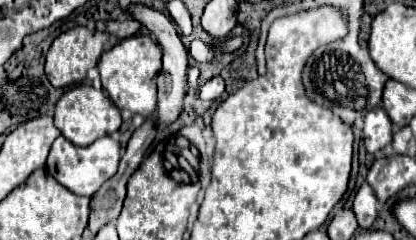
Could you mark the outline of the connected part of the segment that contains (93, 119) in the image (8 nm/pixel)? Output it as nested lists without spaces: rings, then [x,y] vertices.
[[[81,83],[81,85],[75,85],[69,91],[65,91],[61,95],[61,99],[57,101],[55,127],[71,143],[75,143],[79,147],[87,147],[93,141],[97,141],[97,139],[101,139],[105,135],[113,135],[115,131],[119,131],[119,127],[121,127],[121,113],[111,103],[111,99],[107,97],[105,91],[99,91],[99,89],[91,87],[91,85]]]

